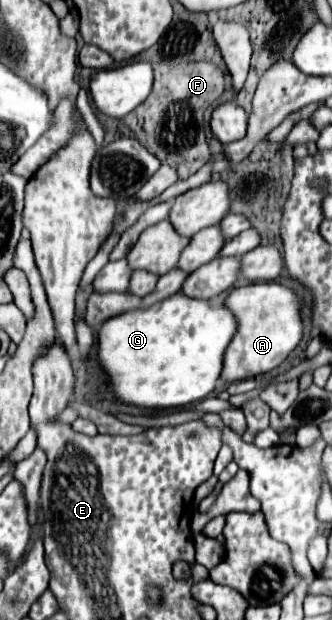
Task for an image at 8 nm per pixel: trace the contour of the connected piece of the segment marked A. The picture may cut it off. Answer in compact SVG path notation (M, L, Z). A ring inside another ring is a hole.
M250 283L230 291L224 305L236 315L236 337L228 343L228 351L224 351L224 371L220 379L224 383L250 379L262 375L266 371L276 369L290 351L302 339L302 321L298 313L298 299L292 289L278 283Z

